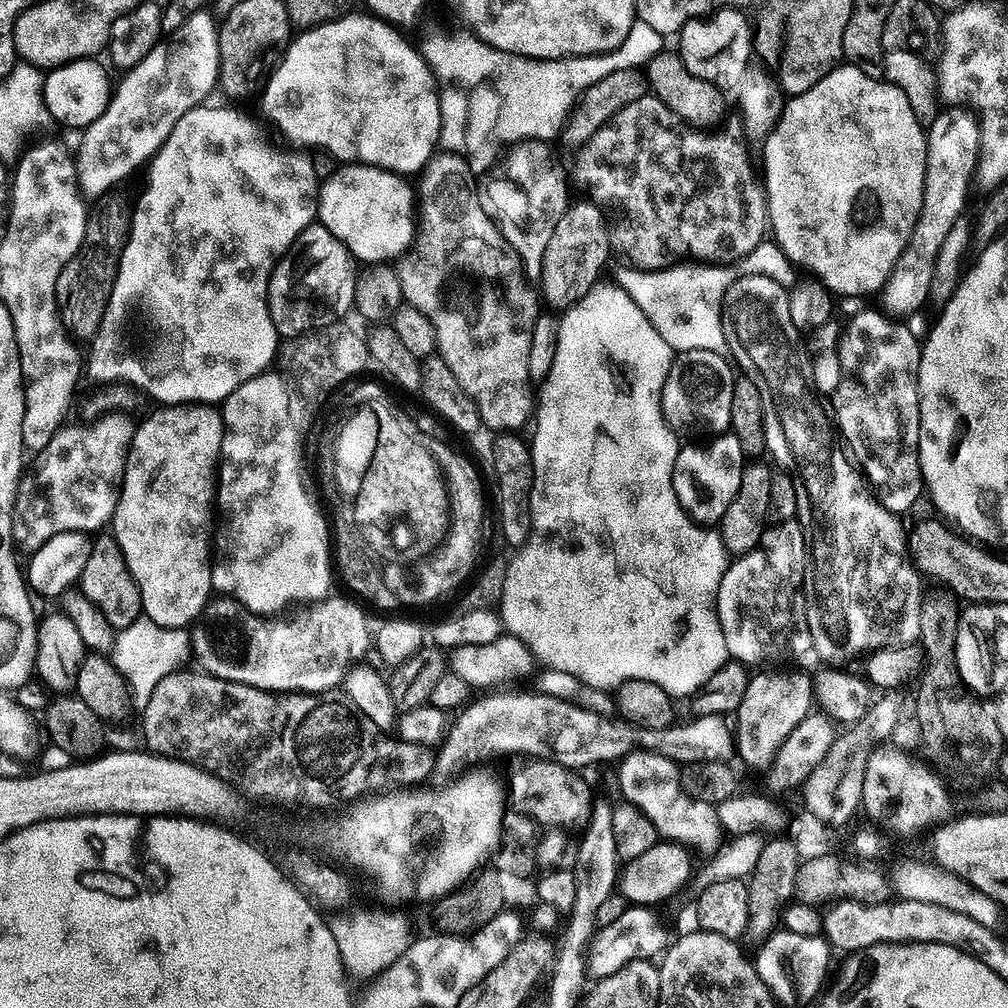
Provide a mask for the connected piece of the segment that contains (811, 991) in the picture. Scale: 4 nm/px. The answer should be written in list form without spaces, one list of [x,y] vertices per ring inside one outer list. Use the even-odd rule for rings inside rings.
[[[776,930],[757,948],[760,949],[757,950],[756,956],[754,955],[754,963],[758,978],[766,982],[770,994],[782,1006],[806,1004],[821,993],[826,982],[824,978],[828,974],[828,963],[834,955],[833,949],[823,935],[807,936]]]

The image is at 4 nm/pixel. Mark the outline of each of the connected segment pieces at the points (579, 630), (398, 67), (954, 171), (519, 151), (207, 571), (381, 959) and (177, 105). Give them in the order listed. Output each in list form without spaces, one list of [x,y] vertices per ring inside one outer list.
[[[597,282],[577,304],[563,309],[559,317],[558,346],[548,376],[539,385],[538,399],[534,404],[536,433],[530,439],[532,449],[532,489],[530,490],[530,514],[532,529],[524,547],[508,560],[506,586],[502,586],[502,598],[498,611],[502,628],[509,636],[520,639],[532,651],[535,659],[545,669],[566,670],[582,682],[595,688],[615,690],[627,680],[654,682],[662,686],[673,698],[691,697],[703,689],[704,683],[729,659],[719,620],[716,617],[716,589],[728,569],[730,554],[724,549],[719,531],[710,529],[689,516],[674,494],[672,471],[682,447],[677,433],[664,420],[660,409],[662,386],[674,359],[674,351],[658,334],[650,319],[635,305],[634,299],[615,282]]]
[[[345,14],[331,20],[325,24],[320,24],[316,28],[310,28],[299,33],[300,37],[289,39],[283,49],[284,57],[276,64],[276,69],[267,73],[263,81],[262,89],[264,93],[260,96],[260,108],[264,111],[264,116],[289,140],[292,144],[297,144],[297,149],[319,150],[321,153],[328,153],[336,162],[356,162],[369,164],[375,168],[385,168],[388,172],[398,172],[401,174],[419,173],[424,165],[437,151],[440,144],[440,93],[436,83],[435,75],[428,67],[427,59],[419,51],[416,52],[408,45],[404,38],[405,33],[401,29],[386,23],[384,20],[371,14],[364,16],[352,16]]]
[[[948,106],[948,109],[937,111],[931,117],[926,128],[928,145],[926,146],[926,174],[922,190],[922,210],[916,219],[912,237],[900,256],[900,261],[888,275],[884,283],[882,297],[883,307],[896,312],[910,312],[924,300],[928,290],[927,282],[920,278],[920,268],[929,267],[936,259],[936,249],[941,240],[953,235],[960,216],[965,215],[964,203],[968,200],[968,187],[972,176],[977,175],[980,163],[980,122],[975,115],[967,112],[964,106]]]
[[[523,140],[513,145],[499,161],[498,166],[491,169],[488,175],[492,176],[485,175],[483,177],[485,180],[481,182],[480,188],[478,187],[482,210],[486,210],[491,220],[495,222],[497,230],[504,238],[505,245],[518,257],[518,264],[523,275],[532,282],[539,281],[542,258],[546,254],[546,242],[550,242],[550,234],[554,234],[554,226],[558,226],[558,218],[562,218],[562,214],[568,209],[570,203],[564,172],[552,162],[548,147],[549,145],[543,140]]]
[[[169,404],[157,407],[155,410],[157,412],[150,413],[141,424],[135,425],[132,442],[126,449],[124,475],[118,489],[116,509],[110,521],[110,534],[116,539],[120,553],[124,556],[125,566],[128,567],[128,572],[136,583],[143,615],[152,619],[158,626],[187,629],[188,624],[193,623],[192,625],[195,625],[205,615],[206,609],[214,596],[212,587],[212,557],[214,552],[210,545],[214,540],[214,501],[216,499],[218,465],[220,462],[220,456],[214,456],[214,454],[220,454],[224,434],[218,434],[218,432],[224,432],[224,428],[218,428],[218,426],[224,426],[224,422],[208,422],[206,410],[188,410],[188,404]]]
[[[402,910],[397,915],[387,915],[382,913],[381,916],[377,916],[374,911],[361,911],[353,913],[352,915],[339,915],[338,920],[332,920],[330,927],[334,934],[334,942],[338,942],[338,954],[342,958],[344,963],[345,973],[349,977],[367,981],[369,978],[375,978],[380,975],[384,969],[389,968],[402,954],[406,954],[406,950],[414,939],[414,933],[412,933],[412,924],[408,921],[408,912]]]
[[[189,11],[179,29],[173,31],[167,38],[156,41],[152,49],[146,53],[137,64],[127,69],[120,80],[120,85],[115,85],[108,101],[108,108],[90,127],[83,129],[80,140],[80,149],[75,149],[76,183],[80,185],[81,193],[85,197],[100,196],[107,188],[115,186],[119,180],[127,178],[131,172],[136,172],[145,167],[156,155],[156,151],[170,138],[170,130],[178,126],[178,118],[190,110],[201,107],[204,100],[218,88],[220,79],[220,29],[218,20],[211,11]]]

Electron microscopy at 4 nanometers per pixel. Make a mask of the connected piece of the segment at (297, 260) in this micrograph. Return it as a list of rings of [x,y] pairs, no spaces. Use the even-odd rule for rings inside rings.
[[[314,222],[298,234],[286,255],[277,260],[268,283],[268,309],[280,338],[291,338],[337,323],[356,302],[358,268],[346,246],[326,226]]]

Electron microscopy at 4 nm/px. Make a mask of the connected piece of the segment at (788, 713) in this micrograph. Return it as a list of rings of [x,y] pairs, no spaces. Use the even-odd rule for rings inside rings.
[[[774,668],[749,677],[744,697],[734,711],[735,753],[748,767],[761,772],[771,767],[782,742],[814,706],[814,680],[810,674],[770,669]]]

